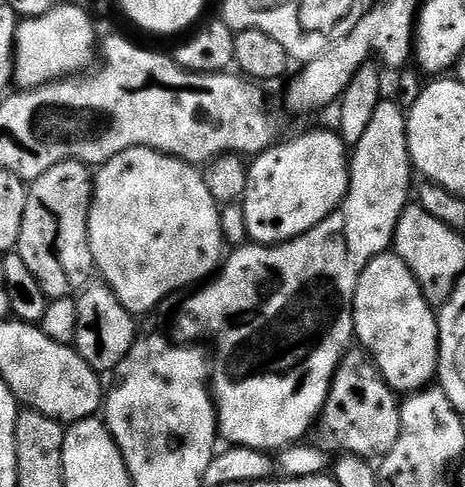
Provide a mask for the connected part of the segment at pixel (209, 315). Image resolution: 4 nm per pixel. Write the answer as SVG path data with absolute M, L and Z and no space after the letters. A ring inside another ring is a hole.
M382 101L375 109L375 113L371 113L371 121L367 121L367 129L364 131L363 137L359 137L359 141L352 148L351 162L349 164L349 192L346 193L345 200L322 223L315 225L298 239L291 240L290 243L238 246L234 250L237 252L233 256L230 254L224 260L220 270L204 286L197 289L202 289L202 291L194 290L192 292L194 295L182 305L181 312L177 315L178 337L176 336L176 338L181 341L210 339L213 342L208 384L217 409L217 430L220 438L226 444L235 447L250 447L256 451L266 453L276 453L283 450L284 447L292 447L302 442L306 438L305 434L312 429L313 422L315 424L318 422L321 410L324 409L329 396L329 387L333 384L333 375L337 372L341 358L350 350L355 339L353 334L353 312L347 301L352 300L353 290L357 288L357 282L363 273L363 269L374 257L384 255L392 248L393 234L399 225L399 217L411 203L411 188L414 186L413 175L415 176L415 168L409 159L406 122L407 115L400 102L393 101L393 103L389 103L389 101Z

